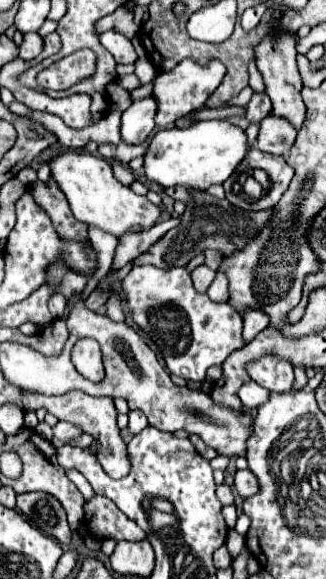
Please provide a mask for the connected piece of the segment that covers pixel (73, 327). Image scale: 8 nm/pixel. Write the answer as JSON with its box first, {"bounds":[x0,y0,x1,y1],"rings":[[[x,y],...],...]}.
{"bounds":[51,293,253,455],"rings":[[[81,293],[71,297],[67,305],[69,339],[65,343],[63,353],[59,355],[59,361],[51,361],[51,369],[55,369],[55,373],[51,373],[51,377],[55,377],[55,385],[51,385],[51,389],[55,389],[55,395],[63,395],[75,389],[75,385],[79,385],[79,371],[71,365],[71,341],[93,337],[101,345],[105,377],[99,383],[91,381],[91,385],[87,385],[87,393],[95,397],[123,397],[127,399],[129,409],[139,409],[147,415],[149,425],[157,427],[159,431],[183,429],[187,433],[195,433],[205,441],[205,445],[213,447],[219,455],[245,455],[245,441],[253,429],[253,421],[245,413],[233,413],[231,409],[213,405],[207,393],[193,391],[189,387],[177,387],[169,379],[169,373],[157,361],[157,355],[145,345],[137,331],[133,331],[125,323],[113,323],[107,315],[89,311],[85,307],[85,299],[81,299]]]}

